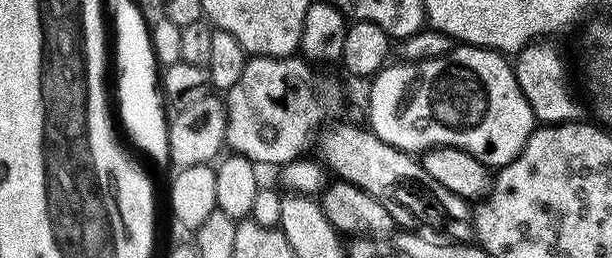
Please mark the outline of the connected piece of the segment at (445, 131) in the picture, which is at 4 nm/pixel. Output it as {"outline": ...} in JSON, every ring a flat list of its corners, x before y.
{"outline":[[457,45,449,54,431,61,390,62,372,76,368,84,368,126,387,141,387,145,398,147,400,151,424,153,435,147,458,147,490,169,505,167,524,149,529,134,535,130,531,105,527,105,527,97,523,97,523,89,519,89,510,60,505,59,508,58,504,54,485,47]]}

